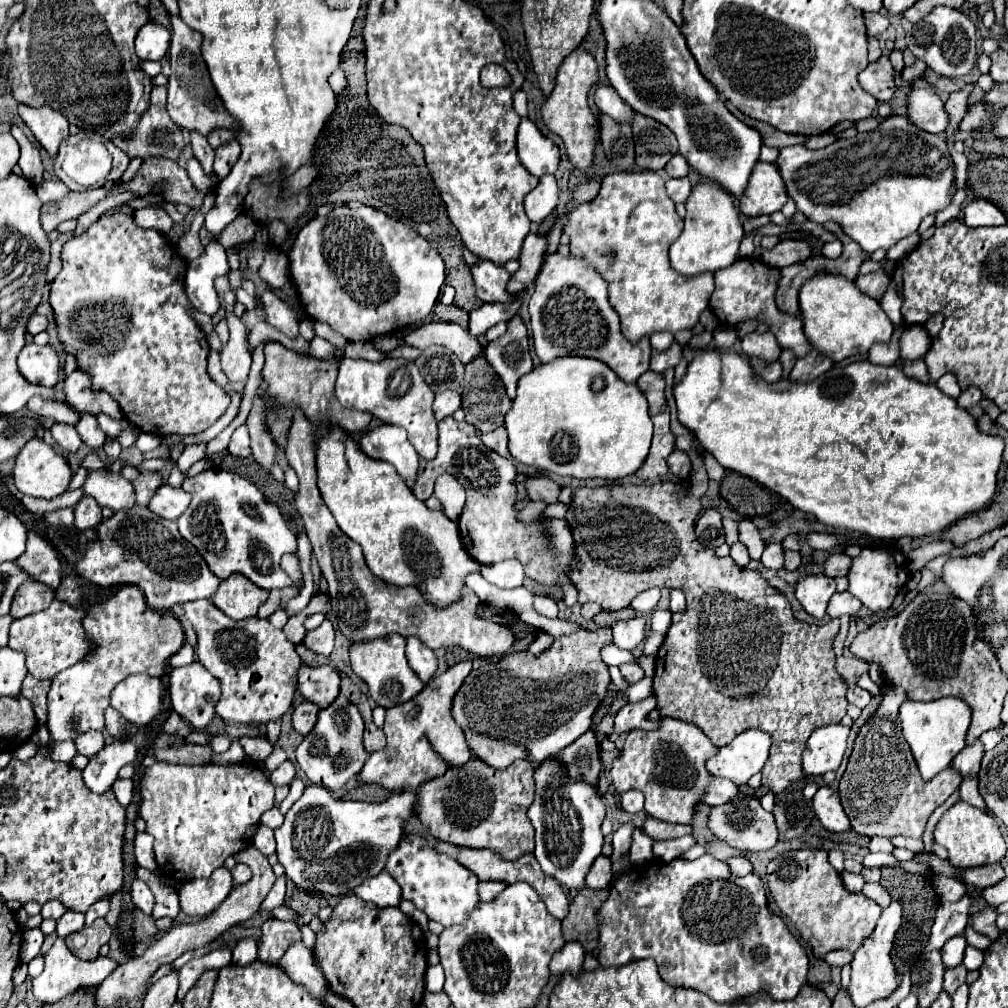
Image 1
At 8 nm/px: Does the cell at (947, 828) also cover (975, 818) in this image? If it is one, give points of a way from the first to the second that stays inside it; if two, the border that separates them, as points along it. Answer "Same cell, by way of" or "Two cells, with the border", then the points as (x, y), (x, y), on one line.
Same cell, by way of (973, 825)

